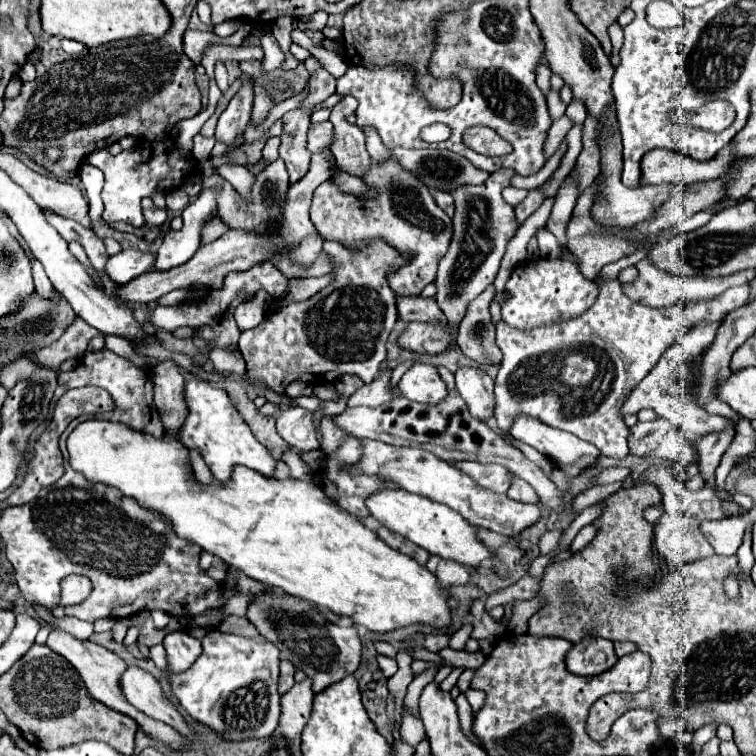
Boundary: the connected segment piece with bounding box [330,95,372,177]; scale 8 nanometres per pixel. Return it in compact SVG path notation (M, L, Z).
M352 95L342 97L342 101L332 109L330 123L334 125L336 139L332 145L332 153L336 157L336 165L350 175L364 175L370 169L370 155L366 151L366 135L360 127L354 127L346 121L348 115L356 113L358 101Z

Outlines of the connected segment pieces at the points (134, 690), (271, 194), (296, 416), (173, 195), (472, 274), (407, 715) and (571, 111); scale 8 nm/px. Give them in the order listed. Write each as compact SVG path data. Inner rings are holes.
M126 667L120 679L120 687L126 701L148 717L164 721L184 735L192 731L176 711L176 707L172 707L172 703L164 697L158 681L148 671L140 667Z
M282 159L270 163L262 173L256 175L256 183L252 187L252 199L246 201L242 199L228 181L224 181L222 177L218 175L212 175L212 177L206 177L202 179L202 189L206 187L222 187L222 193L218 197L220 201L220 219L230 225L230 229L264 229L264 225L270 225L272 221L278 219L280 215L280 205L284 203L286 199L286 189L288 189L288 171L286 171L286 165Z
M290 407L276 419L278 433L298 451L319 449L312 413L302 407Z
M173 189L166 196L166 207L173 211L182 211L189 204L189 196L181 189Z
M498 169L484 185L464 185L452 193L456 201L456 215L452 219L454 239L448 253L440 261L436 275L438 293L434 297L450 323L460 323L466 305L494 281L506 253L506 245L518 231L514 207L502 199L502 189L512 183L514 175L518 175L514 169Z
M402 707L402 725L400 725L400 741L408 745L418 745L424 737L424 725L418 715L412 715L408 707Z
M572 101L568 107L566 107L566 115L568 115L568 119L574 123L574 125L582 125L582 121L586 119L586 107L584 107L584 103L580 103L580 101Z

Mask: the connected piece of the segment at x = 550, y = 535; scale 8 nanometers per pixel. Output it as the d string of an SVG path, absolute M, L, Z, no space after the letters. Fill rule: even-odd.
M554 529L554 531L544 533L544 535L542 535L542 539L540 539L540 553L542 553L542 555L548 555L548 553L556 551L556 549L560 547L562 535L564 535L564 529L562 529L562 531Z

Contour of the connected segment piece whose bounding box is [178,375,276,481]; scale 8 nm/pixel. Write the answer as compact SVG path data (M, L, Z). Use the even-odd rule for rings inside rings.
M192 375L188 381L184 381L184 401L188 407L188 415L184 417L182 427L178 429L178 437L188 449L200 451L216 481L226 481L236 463L246 465L266 477L274 475L276 461L272 459L270 451L254 437L248 423L240 417L226 391L214 389L208 381L200 379L198 375Z

